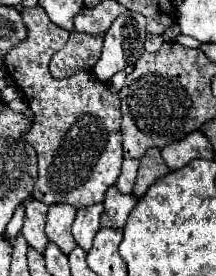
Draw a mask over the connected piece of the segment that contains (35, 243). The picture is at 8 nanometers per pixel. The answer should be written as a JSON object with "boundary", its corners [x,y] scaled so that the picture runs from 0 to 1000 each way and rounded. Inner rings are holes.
{"boundary":[[[125,721],[116,728],[116,808],[106,808],[97,851],[181,917],[199,917],[218,880],[227,880],[227,866],[208,851],[208,779],[218,779],[218,743],[208,736],[190,736],[171,721]]]}

